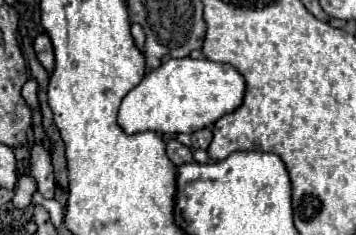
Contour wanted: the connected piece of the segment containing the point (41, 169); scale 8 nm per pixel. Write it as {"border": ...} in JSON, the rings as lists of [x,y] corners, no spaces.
{"border":[[[34,144],[30,154],[30,176],[36,180],[38,192],[44,198],[54,198],[54,176],[52,176],[52,162],[50,152],[42,144]]]}

